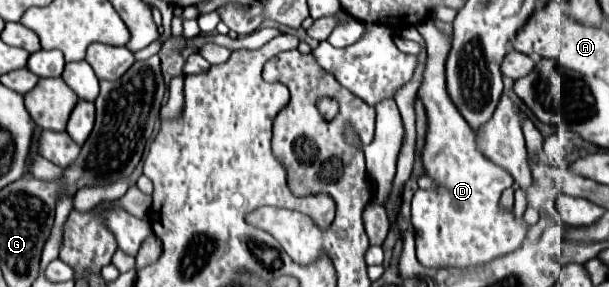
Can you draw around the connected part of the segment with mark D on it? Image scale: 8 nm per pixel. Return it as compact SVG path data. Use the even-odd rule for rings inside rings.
M425 19L423 23L415 25L421 37L425 39L427 45L427 61L425 61L425 71L423 71L423 81L417 91L417 99L423 103L425 113L427 113L427 135L425 135L425 147L421 151L421 161L425 175L435 183L435 189L419 189L413 195L411 203L411 223L415 227L415 245L417 245L417 261L423 267L471 267L471 265L481 265L487 263L495 257L513 253L515 249L521 247L527 225L523 223L521 217L513 217L513 213L505 213L499 207L499 197L501 193L513 185L511 175L501 169L499 165L491 163L485 159L475 145L475 133L463 119L463 115L457 111L453 105L447 85L445 85L445 59L451 49L451 37L437 29L433 19Z

